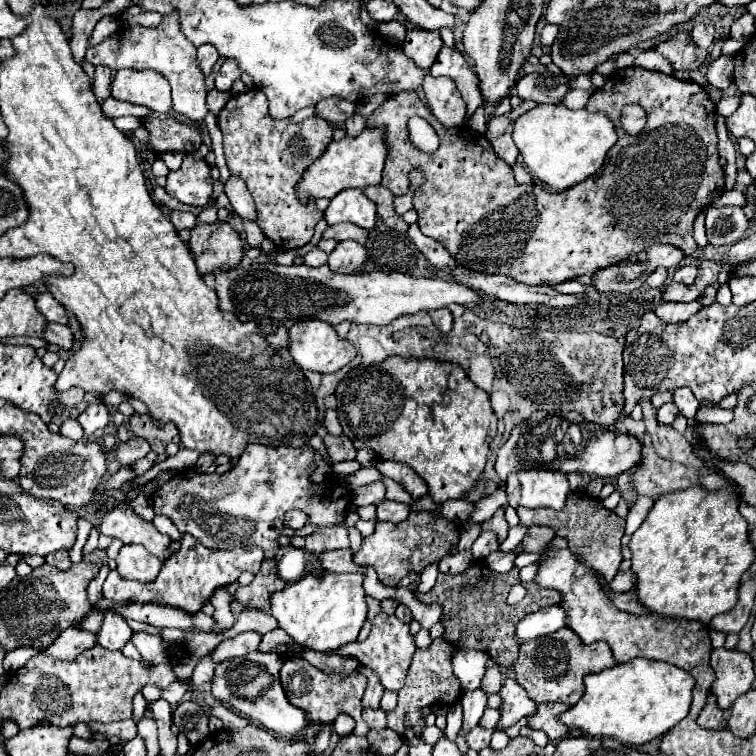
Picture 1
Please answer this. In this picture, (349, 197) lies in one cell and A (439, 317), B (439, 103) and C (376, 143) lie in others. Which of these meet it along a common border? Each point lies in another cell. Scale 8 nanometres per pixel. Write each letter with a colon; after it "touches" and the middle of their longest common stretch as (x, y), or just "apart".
A: apart
B: apart
C: touches (345, 189)

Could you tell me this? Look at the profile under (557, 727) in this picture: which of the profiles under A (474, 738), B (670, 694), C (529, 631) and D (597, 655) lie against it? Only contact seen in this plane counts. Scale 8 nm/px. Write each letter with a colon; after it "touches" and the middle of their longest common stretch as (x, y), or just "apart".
A: apart
B: touches (562, 721)
C: apart
D: touches (554, 701)

